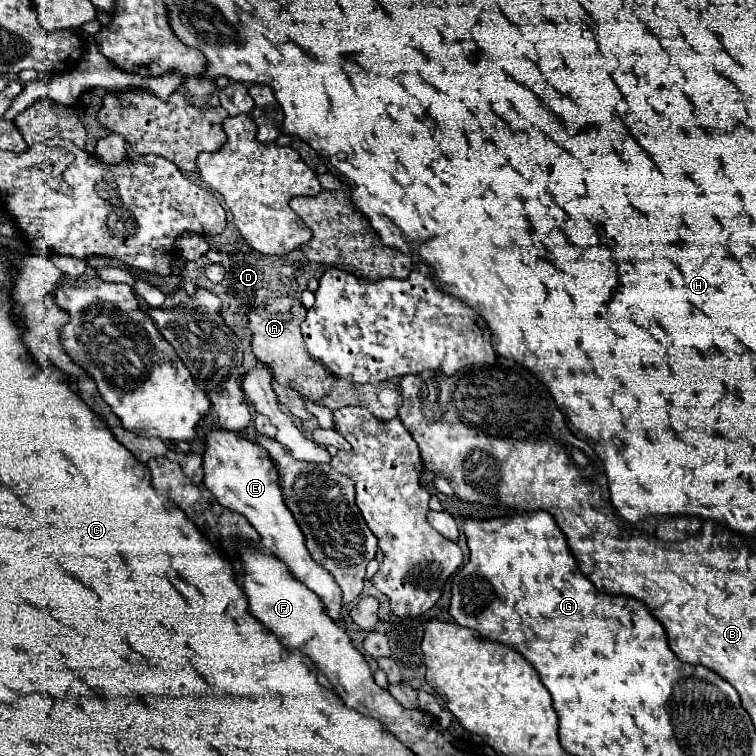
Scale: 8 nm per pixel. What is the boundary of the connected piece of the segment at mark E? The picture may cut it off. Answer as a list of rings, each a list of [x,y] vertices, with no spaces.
[[[212,430],[206,440],[206,452],[204,452],[204,486],[216,496],[220,504],[224,504],[228,510],[234,510],[248,518],[248,522],[256,528],[256,532],[262,538],[262,548],[268,550],[274,558],[284,562],[290,570],[290,574],[308,586],[324,604],[326,614],[346,624],[342,616],[342,594],[336,586],[332,574],[324,570],[314,558],[310,558],[308,548],[304,546],[304,534],[300,534],[300,526],[296,526],[296,520],[292,518],[292,512],[288,506],[284,506],[282,490],[278,486],[278,474],[274,464],[268,458],[268,452],[248,442],[244,436],[226,432],[226,430]]]

